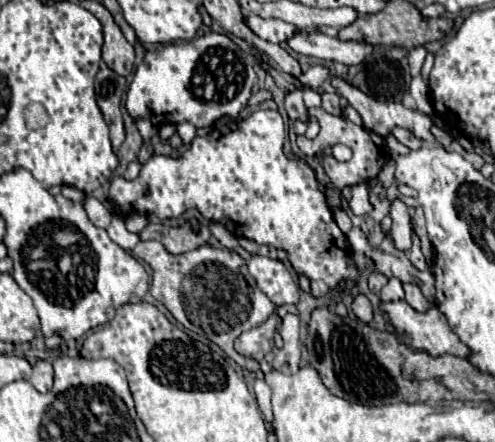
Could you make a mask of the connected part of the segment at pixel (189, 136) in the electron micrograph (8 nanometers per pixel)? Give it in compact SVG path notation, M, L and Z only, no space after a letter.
M188 121L178 123L178 125L176 125L176 129L178 129L178 135L182 137L182 141L184 141L184 143L190 143L190 141L194 139L194 135L196 135L196 127L194 127L192 123L188 123Z

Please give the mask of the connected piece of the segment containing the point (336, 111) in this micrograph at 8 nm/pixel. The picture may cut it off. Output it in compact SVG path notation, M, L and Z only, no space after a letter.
M322 93L322 107L324 107L330 115L342 115L340 97L338 97L336 93Z

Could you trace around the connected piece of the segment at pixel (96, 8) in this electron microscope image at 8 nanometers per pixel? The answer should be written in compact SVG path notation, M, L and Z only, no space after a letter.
M82 1L80 5L88 9L104 27L104 47L102 47L104 63L114 73L128 77L134 71L134 47L124 39L114 17L100 1Z

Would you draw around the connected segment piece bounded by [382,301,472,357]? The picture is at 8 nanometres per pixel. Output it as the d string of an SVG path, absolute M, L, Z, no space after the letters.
M396 301L396 303L382 303L382 309L390 315L392 319L392 325L396 329L396 333L400 335L400 339L412 347L412 349L422 349L422 351L428 351L430 355L444 355L444 353L450 353L450 355L472 355L470 347L466 347L458 335L450 329L450 325L446 323L446 317L438 311L436 305L432 305L428 311L416 311L412 309L406 301Z

